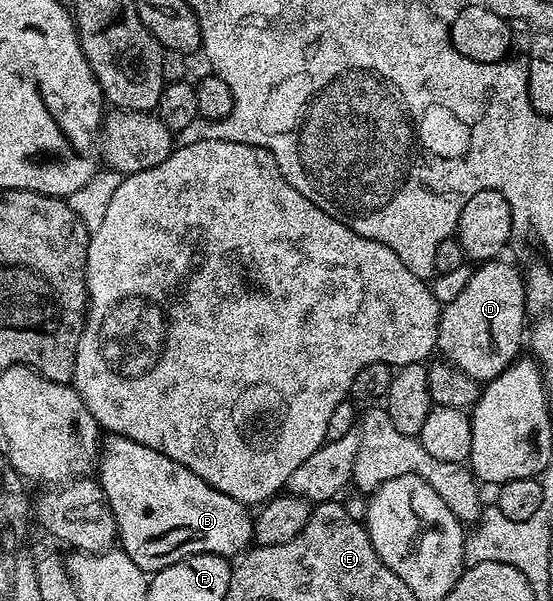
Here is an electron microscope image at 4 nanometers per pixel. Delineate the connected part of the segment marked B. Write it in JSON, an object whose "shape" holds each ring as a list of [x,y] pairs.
{"shape":[[[106,436],[99,446],[95,477],[115,515],[120,548],[135,563],[135,567],[147,575],[158,573],[163,567],[171,567],[171,563],[179,563],[179,559],[200,553],[214,553],[233,559],[254,544],[253,517],[247,506],[199,479],[199,475],[183,467],[183,463],[175,463],[175,459],[151,447],[143,447],[143,443],[135,443],[135,439]]]}

